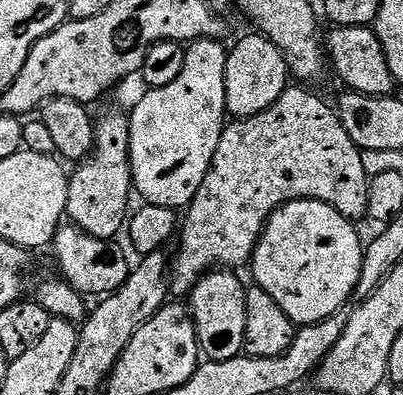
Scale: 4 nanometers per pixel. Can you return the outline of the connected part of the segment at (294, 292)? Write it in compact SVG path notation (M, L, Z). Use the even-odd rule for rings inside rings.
M290 201L269 217L264 234L252 252L250 270L256 280L253 282L264 289L266 295L271 295L298 327L332 317L345 308L344 304L349 304L364 258L364 245L352 225L355 224L349 218L321 201Z

